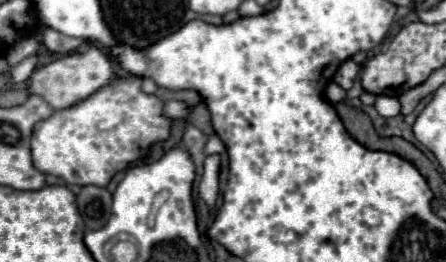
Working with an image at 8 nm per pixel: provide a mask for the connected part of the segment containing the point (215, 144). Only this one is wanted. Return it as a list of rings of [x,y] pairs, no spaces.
[[[212,134],[212,136],[208,138],[206,146],[204,146],[204,152],[206,152],[208,156],[210,156],[210,154],[224,154],[224,152],[226,152],[226,148],[224,148],[222,140],[220,140],[216,134]]]

